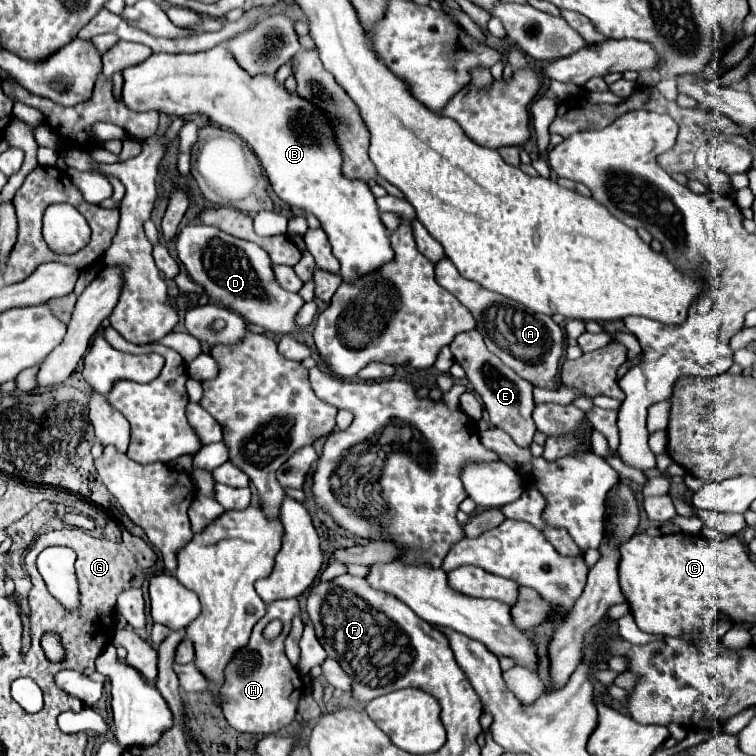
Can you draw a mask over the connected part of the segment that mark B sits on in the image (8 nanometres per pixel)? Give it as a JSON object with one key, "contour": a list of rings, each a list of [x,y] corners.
{"contour":[[[219,44],[207,52],[197,54],[151,54],[145,62],[125,68],[123,80],[123,104],[135,112],[157,110],[177,116],[201,112],[217,122],[221,128],[237,132],[257,154],[273,192],[289,206],[303,208],[317,216],[325,234],[329,236],[333,254],[341,262],[339,274],[345,282],[355,282],[361,276],[367,276],[393,260],[395,252],[389,242],[389,230],[381,222],[381,212],[375,204],[375,196],[369,184],[359,178],[343,176],[343,156],[331,120],[313,102],[287,92],[285,86],[275,80],[275,76],[247,74],[229,52],[229,48]]]}

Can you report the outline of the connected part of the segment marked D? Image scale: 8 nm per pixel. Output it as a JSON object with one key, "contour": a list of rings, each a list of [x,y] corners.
{"contour":[[[187,224],[175,240],[177,258],[185,266],[189,278],[205,288],[205,294],[217,304],[235,310],[247,322],[257,324],[273,334],[299,334],[303,328],[295,322],[305,300],[279,286],[267,252],[255,242],[245,242],[205,224]]]}

